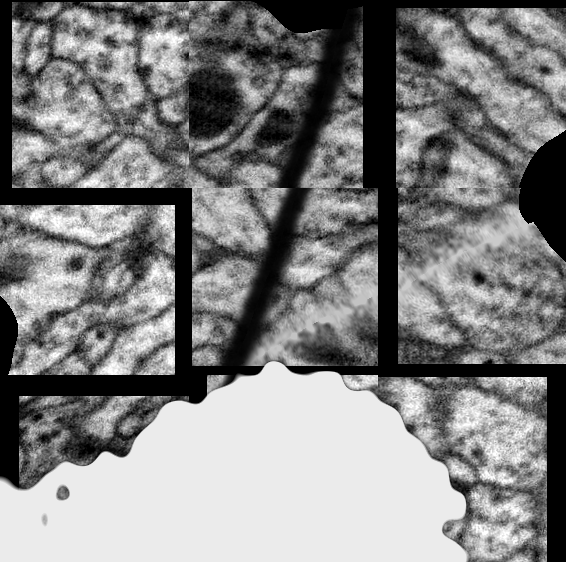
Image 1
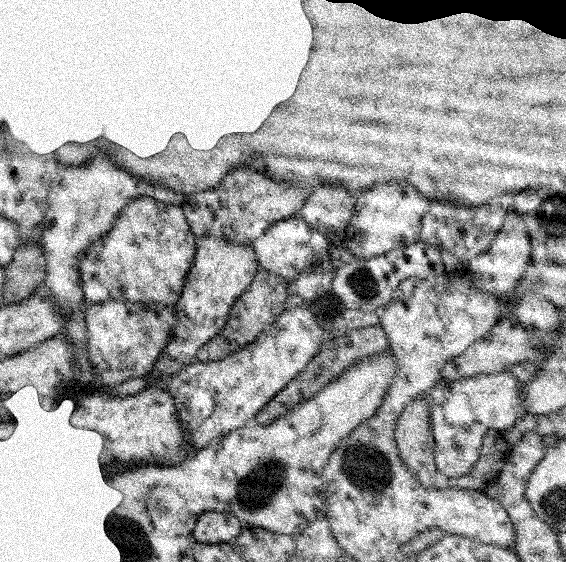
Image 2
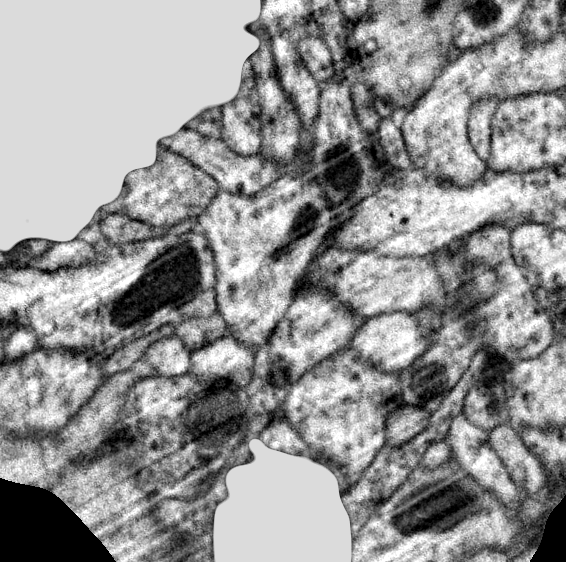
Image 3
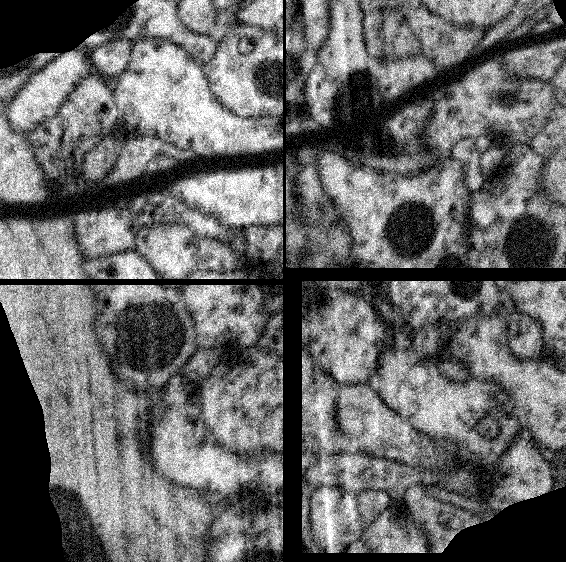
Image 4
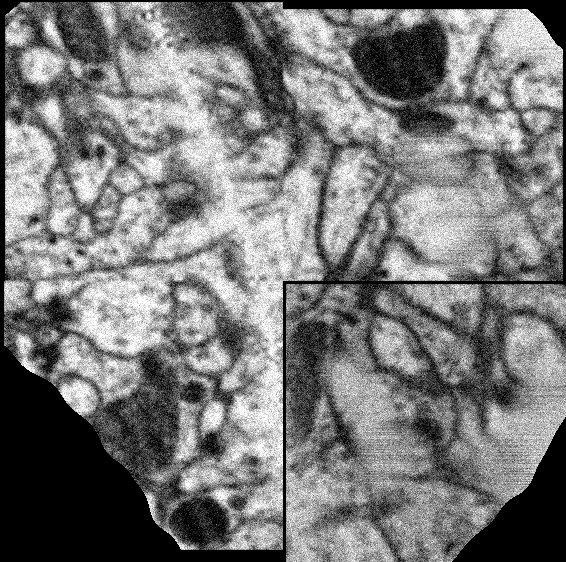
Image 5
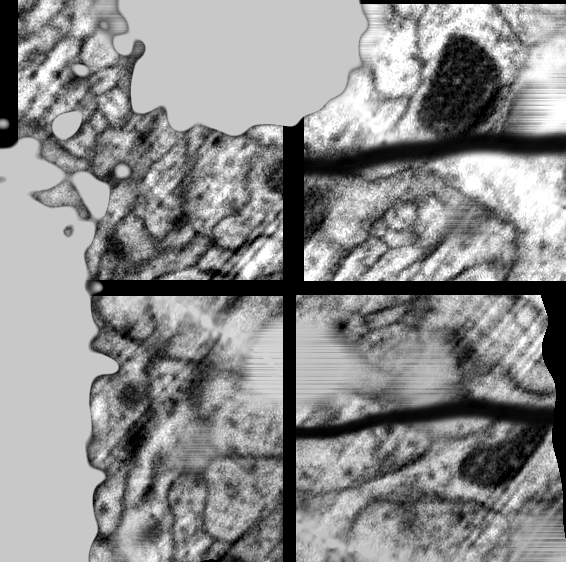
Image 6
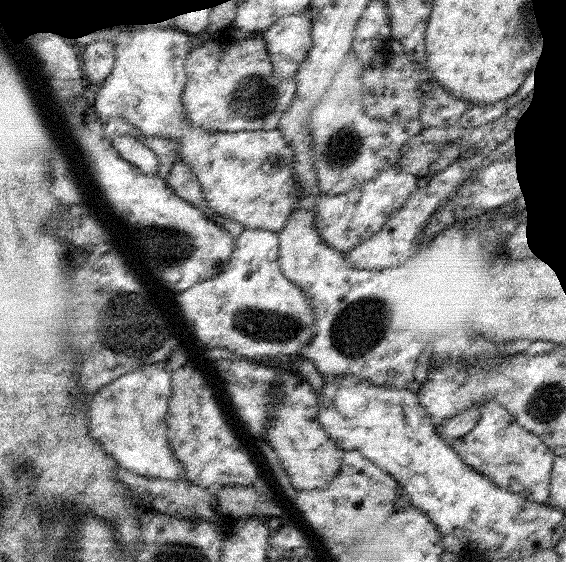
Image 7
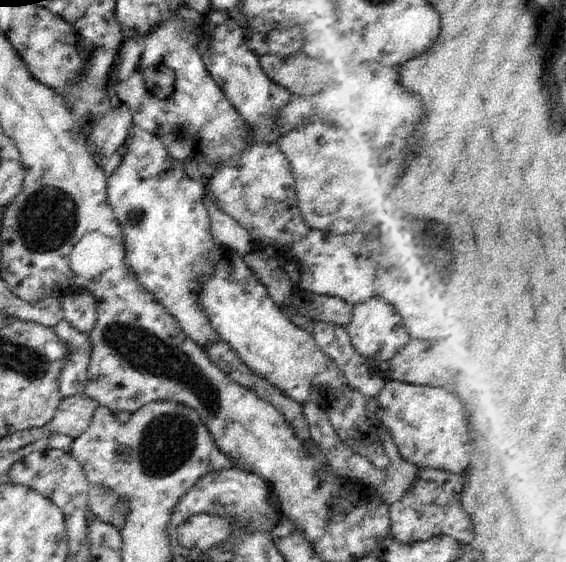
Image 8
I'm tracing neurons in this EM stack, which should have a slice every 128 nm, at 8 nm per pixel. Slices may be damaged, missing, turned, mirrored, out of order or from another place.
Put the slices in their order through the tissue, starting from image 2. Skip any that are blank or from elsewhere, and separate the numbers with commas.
2, 8, 4, 7, 3, 1, 6, 5

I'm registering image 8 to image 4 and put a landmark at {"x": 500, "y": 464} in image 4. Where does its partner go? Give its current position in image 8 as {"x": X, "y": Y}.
{"x": 164, "y": 39}

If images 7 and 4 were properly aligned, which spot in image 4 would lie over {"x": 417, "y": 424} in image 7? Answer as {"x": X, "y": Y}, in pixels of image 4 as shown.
{"x": 495, "y": 331}

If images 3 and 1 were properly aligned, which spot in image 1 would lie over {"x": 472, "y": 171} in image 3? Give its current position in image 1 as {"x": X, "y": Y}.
{"x": 122, "y": 149}

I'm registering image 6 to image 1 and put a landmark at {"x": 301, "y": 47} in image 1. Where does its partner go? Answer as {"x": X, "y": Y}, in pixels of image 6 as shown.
{"x": 535, "y": 17}

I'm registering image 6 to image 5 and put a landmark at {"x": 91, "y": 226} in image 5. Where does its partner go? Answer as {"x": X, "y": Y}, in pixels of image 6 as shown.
{"x": 126, "y": 133}

